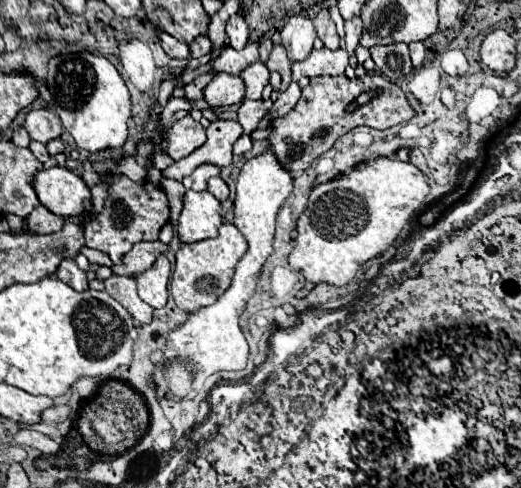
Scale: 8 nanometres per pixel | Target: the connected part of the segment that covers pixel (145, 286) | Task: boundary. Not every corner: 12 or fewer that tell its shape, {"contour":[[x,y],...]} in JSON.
{"contour":[[161,254],[135,278],[141,300],[163,308],[171,264]]}

